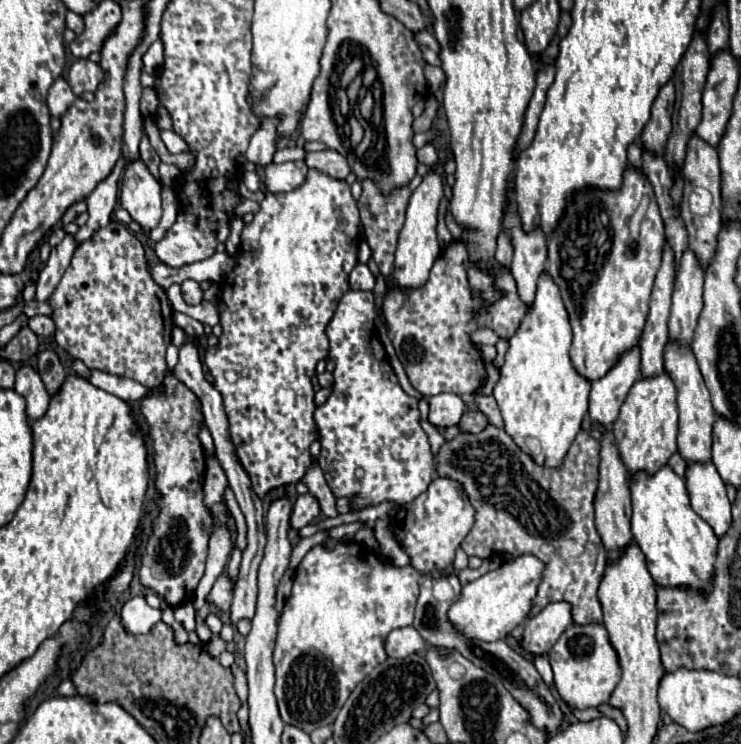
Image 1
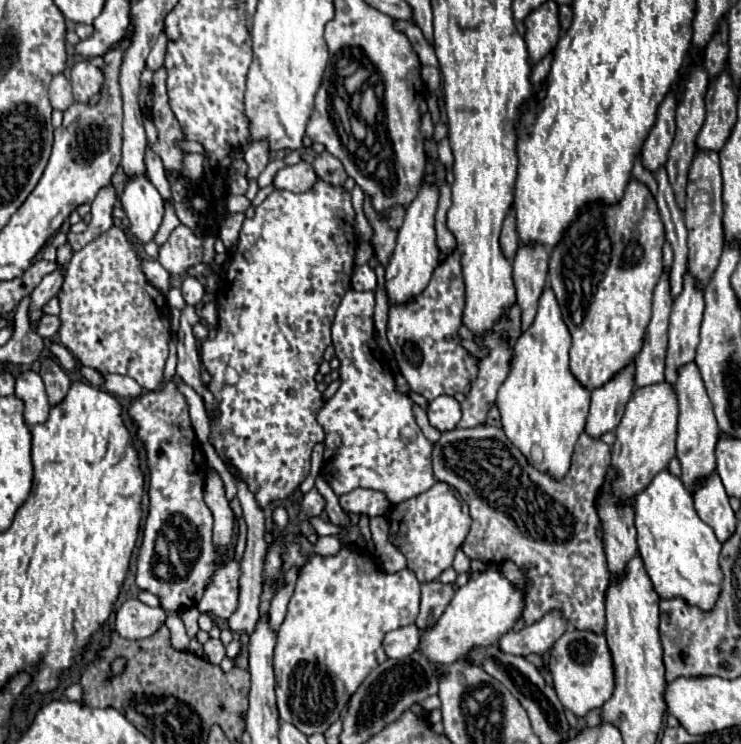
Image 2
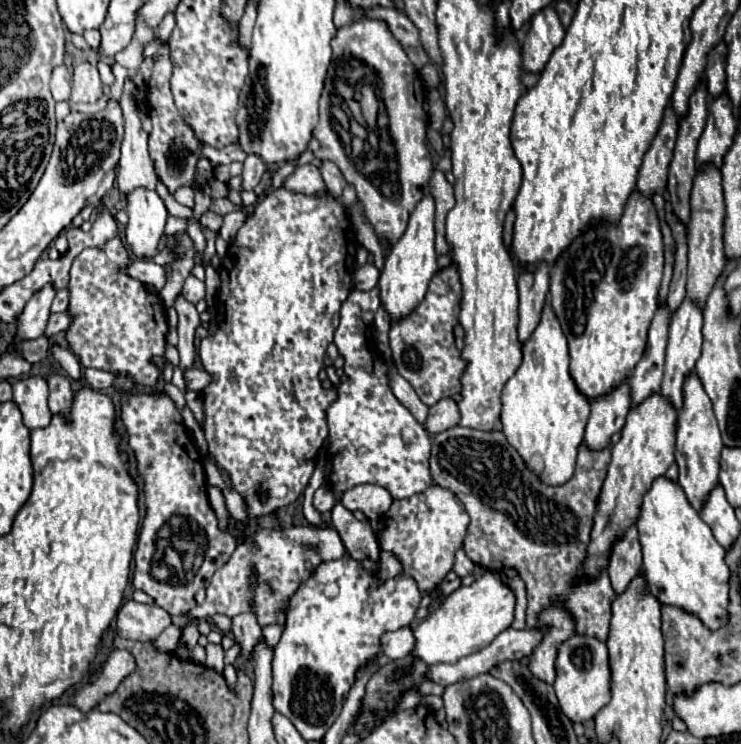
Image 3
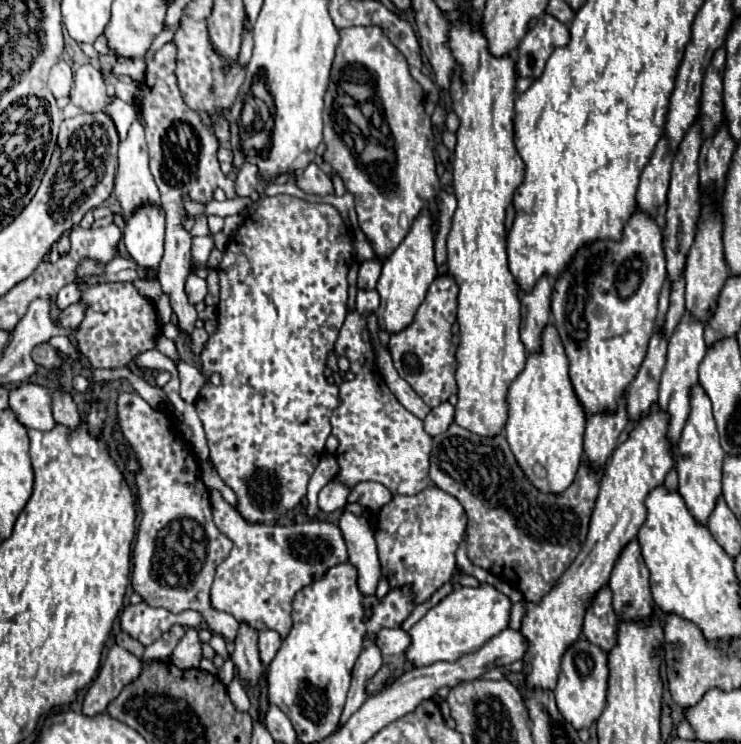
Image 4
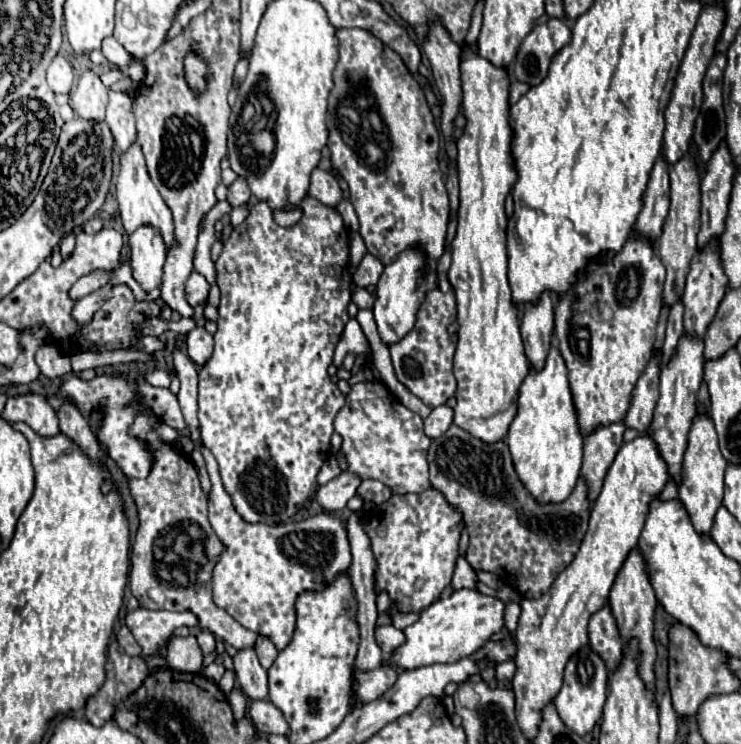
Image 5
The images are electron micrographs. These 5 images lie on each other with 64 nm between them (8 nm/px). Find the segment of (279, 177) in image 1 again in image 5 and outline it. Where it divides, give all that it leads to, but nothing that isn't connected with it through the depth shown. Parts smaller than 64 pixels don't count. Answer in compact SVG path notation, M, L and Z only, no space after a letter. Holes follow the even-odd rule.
M316 168L312 172L310 196L320 200L328 208L336 208L342 202L342 188L338 186L338 180L332 174Z

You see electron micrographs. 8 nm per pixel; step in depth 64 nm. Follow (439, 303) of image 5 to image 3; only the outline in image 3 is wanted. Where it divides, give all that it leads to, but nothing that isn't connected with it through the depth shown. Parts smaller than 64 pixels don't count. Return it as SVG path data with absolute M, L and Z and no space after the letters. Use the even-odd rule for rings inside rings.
M448 266L432 278L426 298L414 308L414 312L390 328L392 360L400 376L404 376L420 400L426 406L434 406L442 398L450 398L460 392L460 374L466 362L460 358L460 350L454 346L452 328L458 322L460 312L460 278L456 266Z

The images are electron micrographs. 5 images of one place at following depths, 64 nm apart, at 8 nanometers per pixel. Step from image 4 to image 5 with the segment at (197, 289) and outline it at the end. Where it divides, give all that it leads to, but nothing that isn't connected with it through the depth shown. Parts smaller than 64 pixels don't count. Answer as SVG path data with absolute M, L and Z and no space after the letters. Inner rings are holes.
M196 270L190 274L186 286L184 286L184 298L190 306L198 306L208 296L208 282L204 276L200 276Z

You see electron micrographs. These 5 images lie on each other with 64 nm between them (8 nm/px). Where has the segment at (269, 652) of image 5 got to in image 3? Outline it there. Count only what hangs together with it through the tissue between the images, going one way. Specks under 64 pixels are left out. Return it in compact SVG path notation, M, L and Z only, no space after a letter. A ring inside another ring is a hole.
M278 624L264 626L262 636L264 636L264 642L268 644L268 648L276 648L276 644L280 642L280 636L282 636L282 628Z

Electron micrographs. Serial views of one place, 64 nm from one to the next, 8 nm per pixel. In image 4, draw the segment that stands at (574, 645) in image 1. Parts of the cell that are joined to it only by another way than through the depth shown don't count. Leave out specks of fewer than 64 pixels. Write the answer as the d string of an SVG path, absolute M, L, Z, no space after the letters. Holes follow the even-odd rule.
M584 636L566 650L562 658L562 672L558 678L558 686L554 690L556 704L560 714L576 728L590 728L604 710L606 704L606 688L608 688L608 658L606 654L588 642Z

